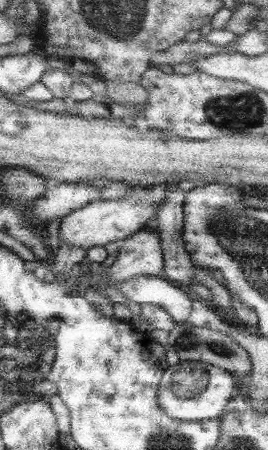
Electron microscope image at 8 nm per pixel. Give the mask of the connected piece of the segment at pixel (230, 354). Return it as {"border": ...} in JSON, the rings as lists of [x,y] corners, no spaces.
{"border":[[[186,327],[175,345],[174,350],[181,360],[186,358],[220,367],[229,371],[237,381],[251,373],[252,365],[247,351],[223,332]]]}

